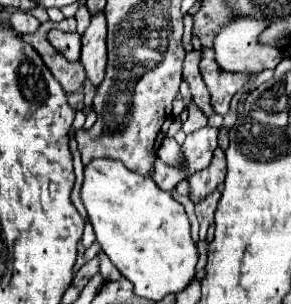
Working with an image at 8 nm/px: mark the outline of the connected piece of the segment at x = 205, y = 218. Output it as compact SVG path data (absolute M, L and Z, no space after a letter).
M215 190L213 194L209 194L201 204L195 206L195 214L197 214L197 220L201 224L201 232L199 232L199 238L203 240L205 234L207 234L207 228L209 224L213 222L213 212L215 212L215 206L219 202L219 192Z

